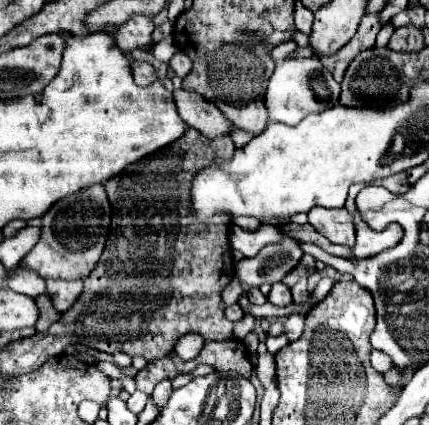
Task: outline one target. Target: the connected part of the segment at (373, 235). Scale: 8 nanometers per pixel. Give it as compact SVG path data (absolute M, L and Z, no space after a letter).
M356 184L350 188L348 200L346 200L346 208L354 214L354 226L356 226L356 244L354 244L354 254L358 258L370 258L376 256L378 252L384 252L386 248L394 248L394 244L400 244L404 230L400 224L390 224L384 232L374 232L360 216L358 208L356 208L356 194L360 192L362 184Z

